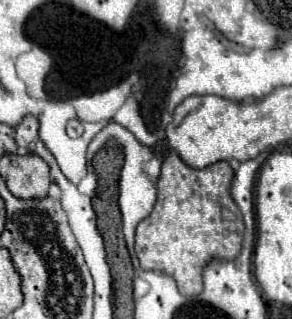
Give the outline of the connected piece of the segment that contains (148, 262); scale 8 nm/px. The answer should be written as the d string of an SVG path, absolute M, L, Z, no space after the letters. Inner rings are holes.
M171 151L157 179L157 203L149 217L137 227L135 251L143 269L163 271L175 277L183 295L199 295L203 291L201 271L209 259L235 259L243 245L243 215L231 197L235 171L227 161L219 161L205 169L193 169ZM229 209L235 219L223 219L221 211Z

